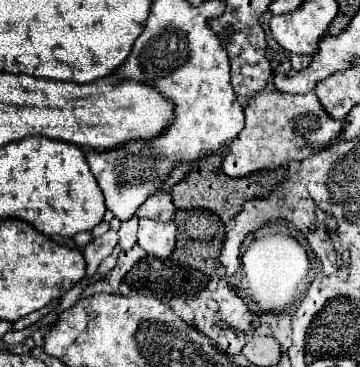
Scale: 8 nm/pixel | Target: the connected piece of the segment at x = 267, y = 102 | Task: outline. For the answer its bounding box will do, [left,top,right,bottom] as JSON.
[222,90,344,178]

